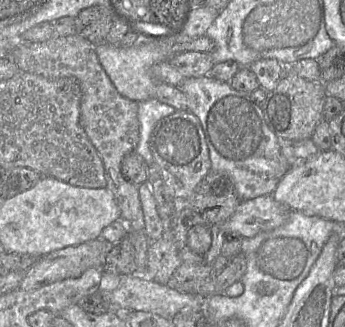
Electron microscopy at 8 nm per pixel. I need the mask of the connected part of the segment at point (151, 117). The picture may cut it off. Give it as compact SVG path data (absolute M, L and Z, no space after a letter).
M155 97L139 103L140 140L135 151L145 159L148 166L154 162L150 150L150 138L156 124L176 111L174 107L159 101Z

